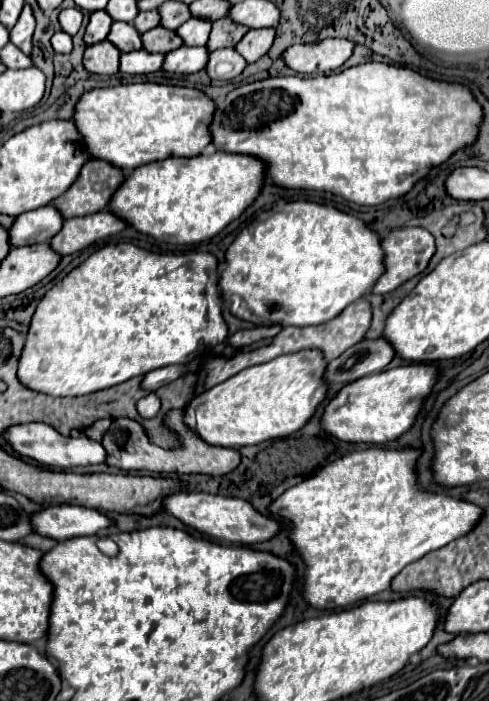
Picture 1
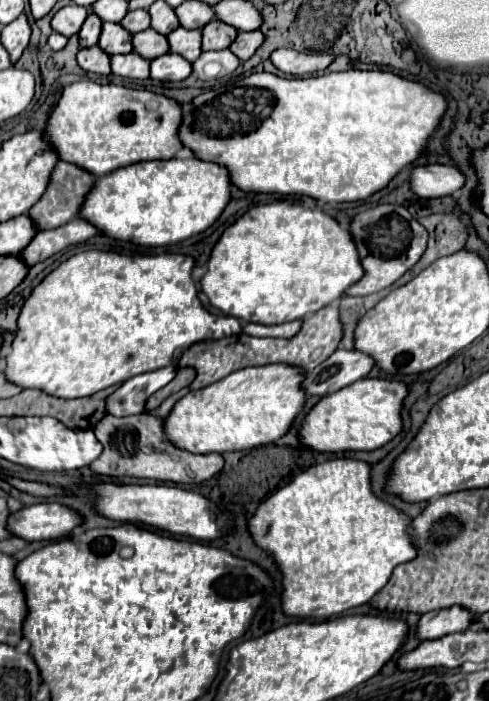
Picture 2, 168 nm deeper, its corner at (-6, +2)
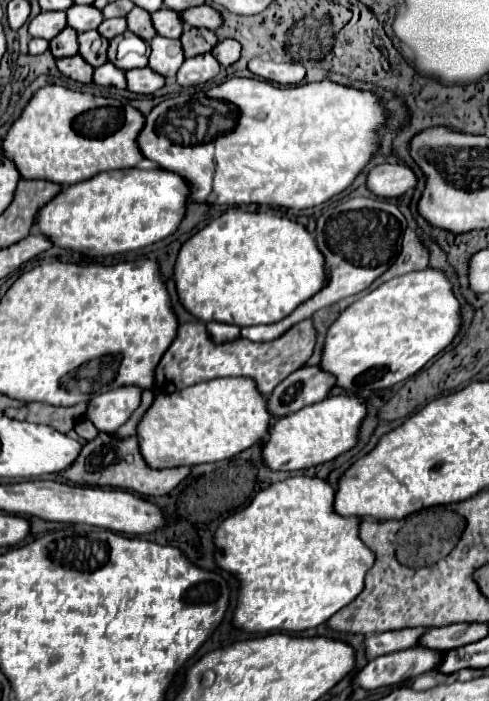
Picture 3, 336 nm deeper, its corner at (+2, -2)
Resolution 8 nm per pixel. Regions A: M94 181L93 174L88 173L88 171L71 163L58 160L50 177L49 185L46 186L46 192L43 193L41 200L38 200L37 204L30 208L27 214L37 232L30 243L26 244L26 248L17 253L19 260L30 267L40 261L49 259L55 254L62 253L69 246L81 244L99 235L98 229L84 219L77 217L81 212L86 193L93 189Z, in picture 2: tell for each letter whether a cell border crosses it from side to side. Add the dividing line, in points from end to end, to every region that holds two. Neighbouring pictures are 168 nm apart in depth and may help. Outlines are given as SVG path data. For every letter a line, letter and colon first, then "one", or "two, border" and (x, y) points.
A: two, border (77, 217), (55, 228), (37, 231)

